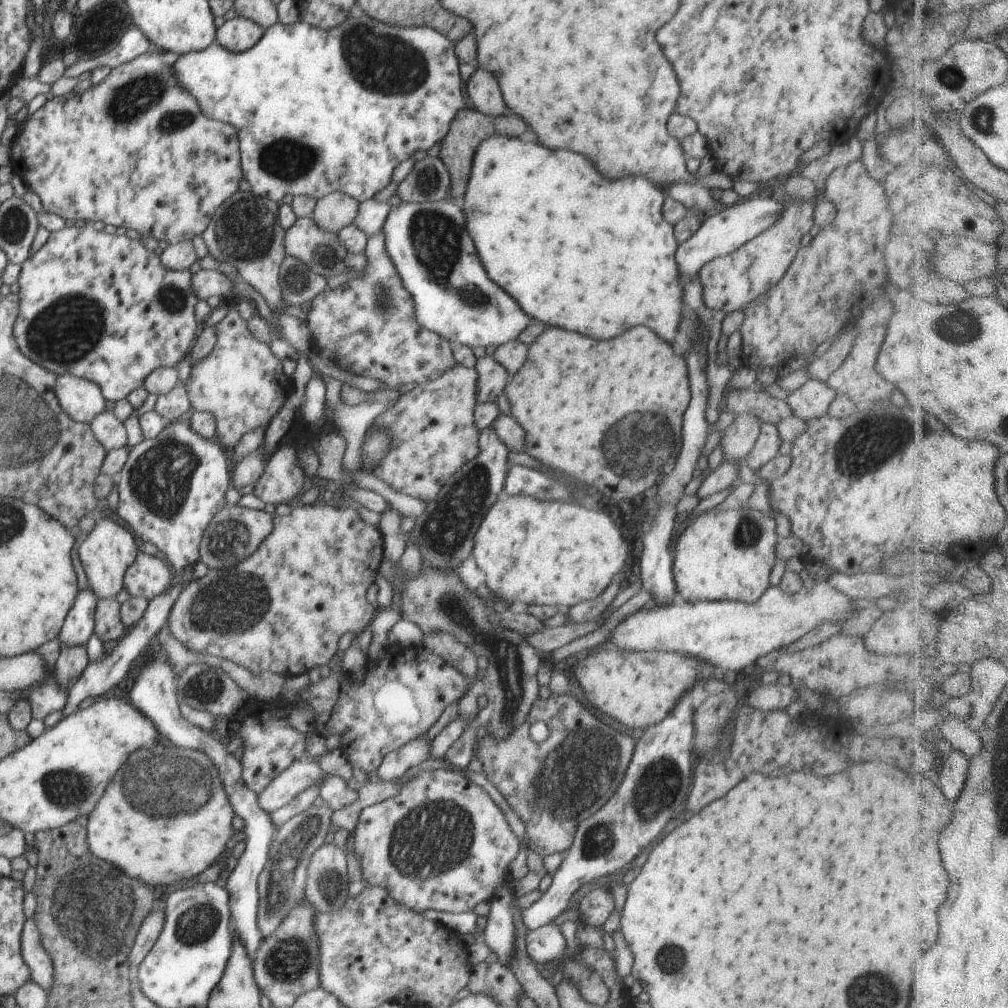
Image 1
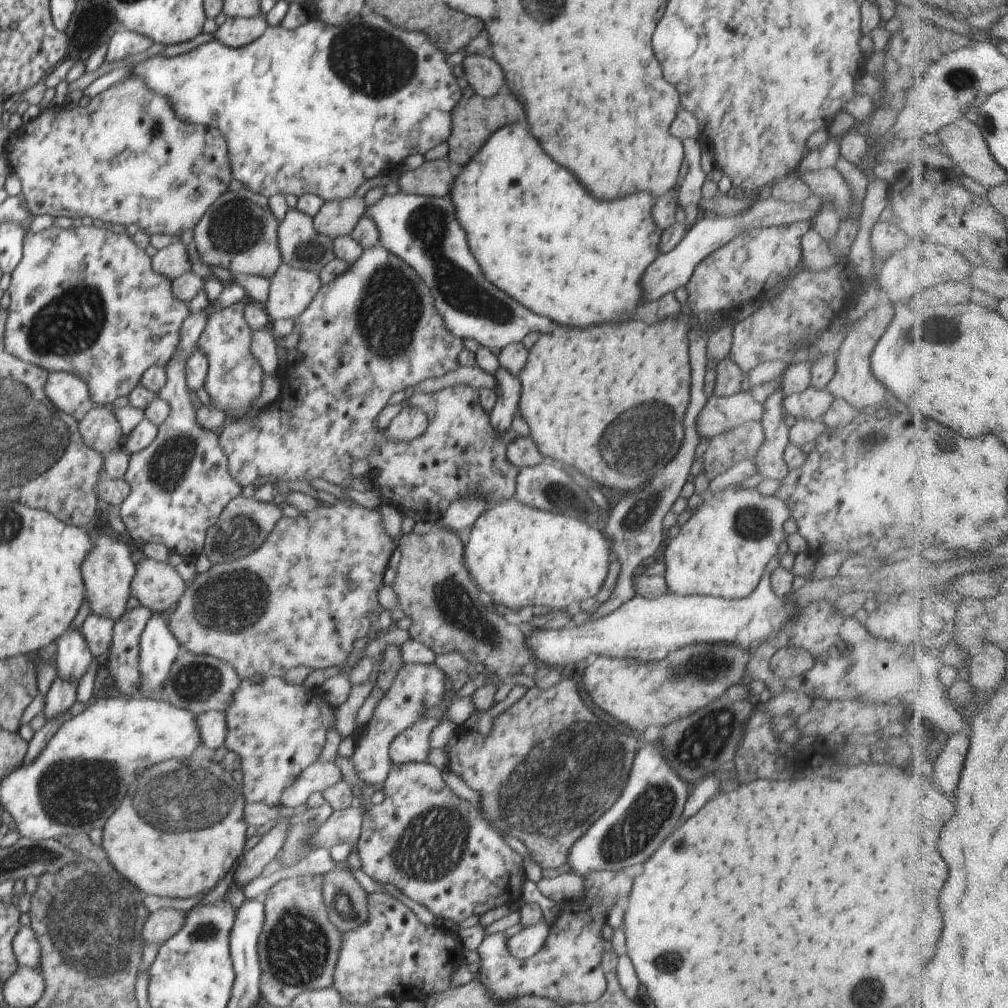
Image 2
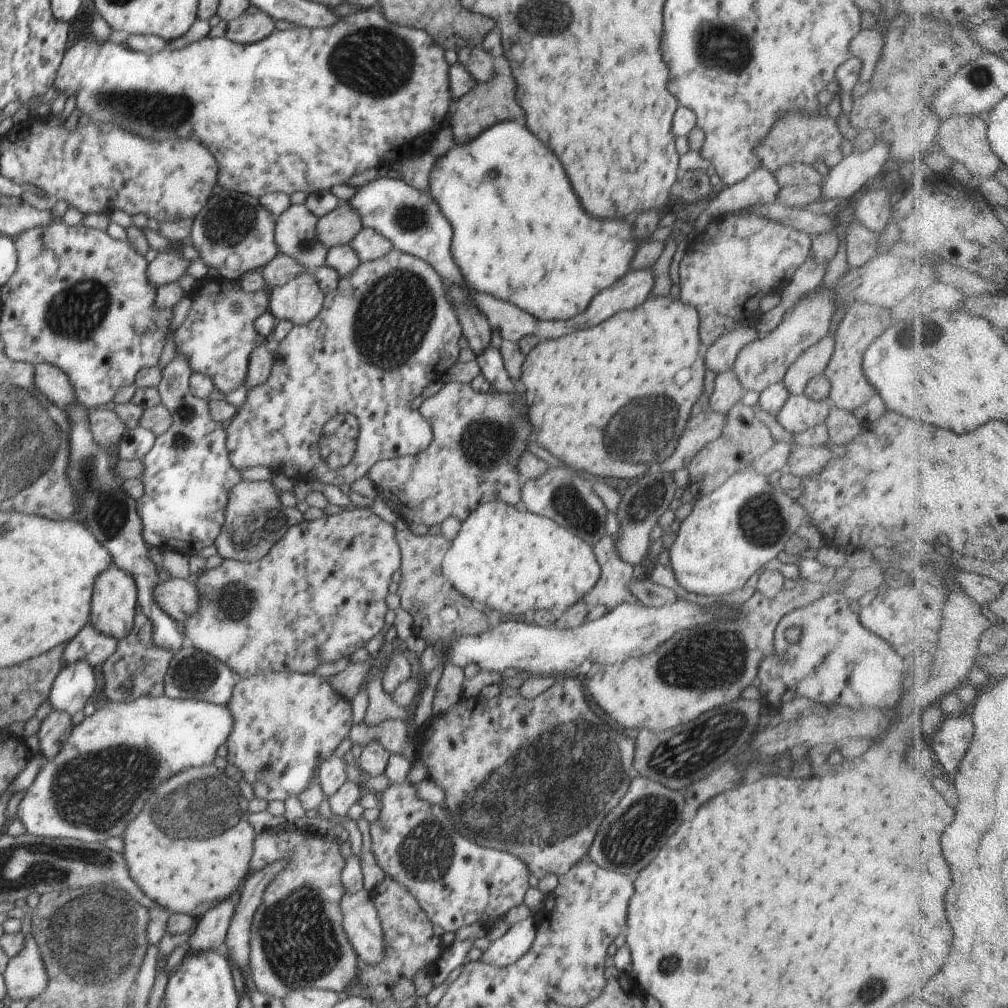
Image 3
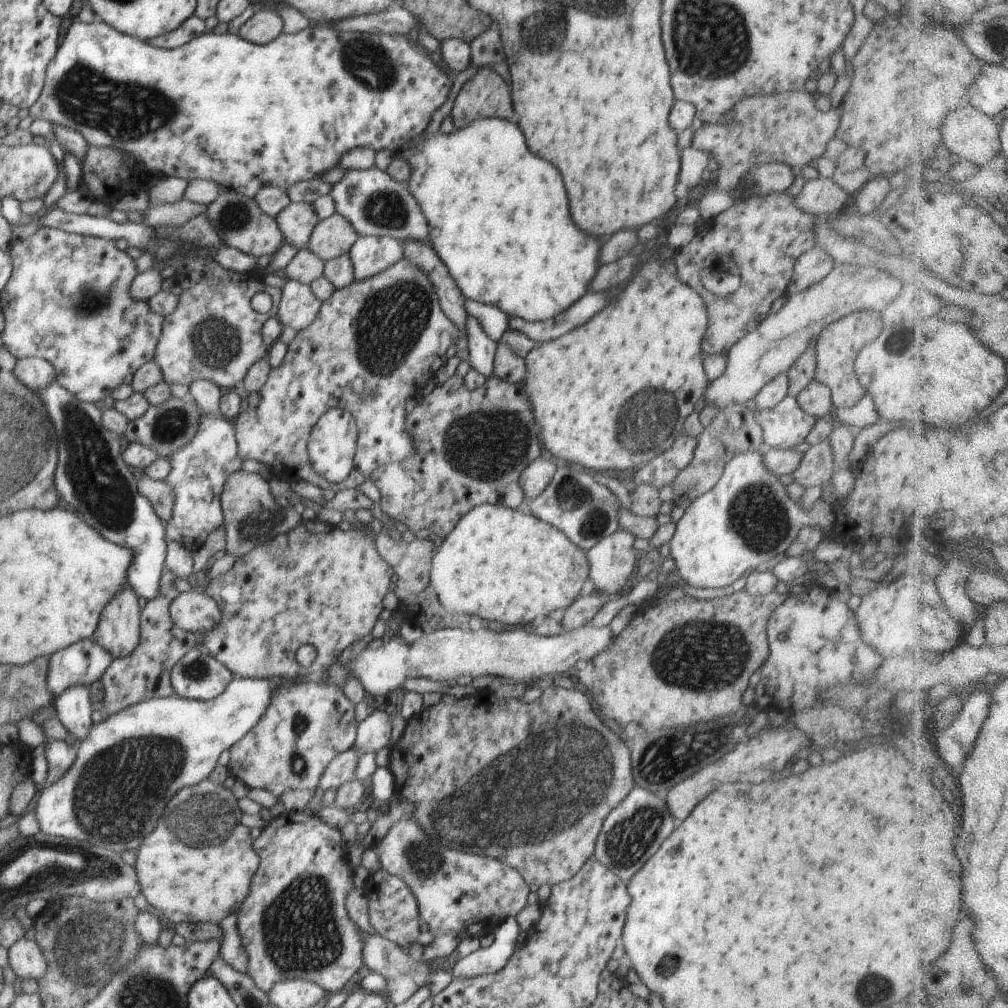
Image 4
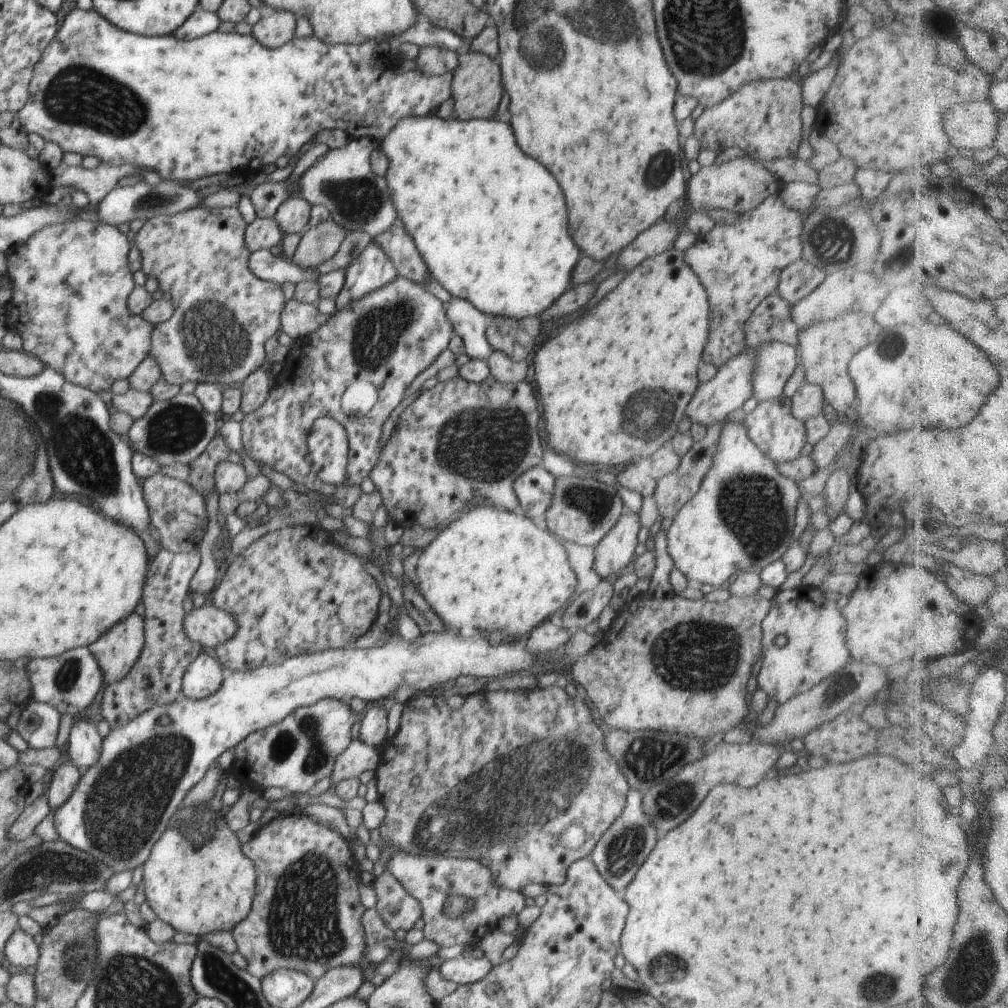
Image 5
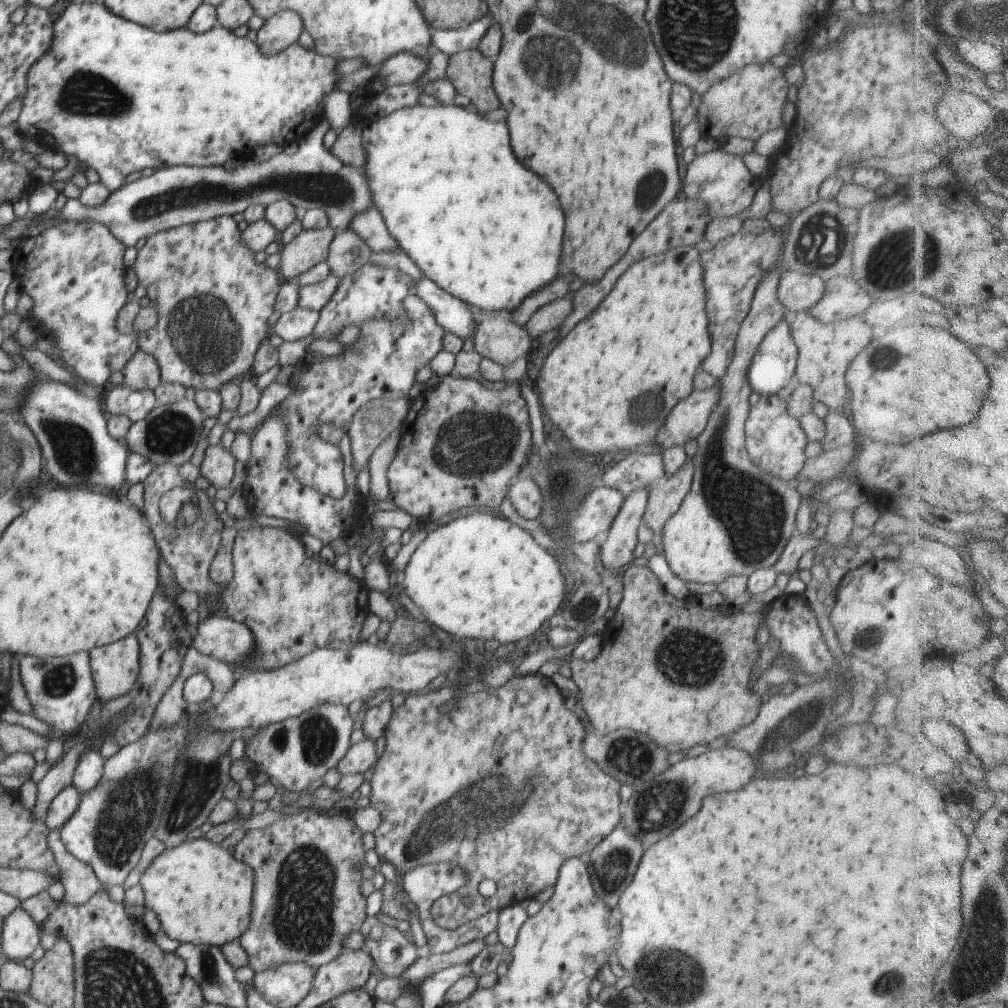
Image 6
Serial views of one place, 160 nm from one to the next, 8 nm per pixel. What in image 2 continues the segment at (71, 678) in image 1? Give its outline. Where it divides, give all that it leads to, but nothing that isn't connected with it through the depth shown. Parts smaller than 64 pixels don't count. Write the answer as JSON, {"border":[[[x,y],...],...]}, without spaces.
{"border":[[[56,678],[45,696],[42,714],[47,722],[58,719],[61,715],[70,712],[70,708],[76,702],[77,686],[78,683],[69,679]]]}

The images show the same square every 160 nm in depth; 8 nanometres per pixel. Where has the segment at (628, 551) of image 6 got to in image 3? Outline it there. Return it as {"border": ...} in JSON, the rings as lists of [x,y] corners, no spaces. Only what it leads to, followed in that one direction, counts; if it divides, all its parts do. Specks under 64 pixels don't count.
{"border":[[[604,535],[594,546],[593,551],[601,568],[600,578],[593,589],[583,596],[584,604],[592,608],[607,606],[616,608],[622,603],[636,603],[629,584],[637,576],[634,566],[622,560],[616,546],[616,536]]]}

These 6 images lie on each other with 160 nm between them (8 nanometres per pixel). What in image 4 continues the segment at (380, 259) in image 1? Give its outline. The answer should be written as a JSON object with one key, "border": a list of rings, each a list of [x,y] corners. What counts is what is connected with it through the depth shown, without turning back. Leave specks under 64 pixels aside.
{"border":[[[405,258],[400,259],[396,264],[393,264],[385,271],[369,279],[363,281],[354,280],[351,285],[345,286],[343,289],[336,289],[333,296],[321,304],[315,322],[309,324],[308,328],[298,332],[294,340],[288,344],[288,350],[281,366],[278,366],[275,370],[271,369],[264,386],[258,392],[248,395],[248,402],[245,402],[242,411],[235,418],[235,423],[233,423],[237,440],[238,456],[243,461],[252,458],[252,460],[258,460],[258,462],[262,462],[262,464],[266,464],[266,466],[272,466],[272,468],[276,468],[278,474],[284,472],[284,470],[290,472],[290,474],[294,474],[296,478],[300,478],[302,474],[310,474],[310,476],[300,478],[300,480],[312,480],[312,483],[326,482],[326,479],[318,476],[316,472],[313,471],[309,459],[309,452],[307,451],[307,444],[312,427],[316,424],[316,421],[327,410],[333,408],[352,413],[358,429],[358,444],[350,475],[372,474],[374,470],[377,470],[377,468],[382,465],[400,462],[407,456],[410,456],[415,451],[415,447],[409,436],[409,425],[405,422],[405,416],[407,415],[406,400],[408,400],[408,398],[418,397],[429,380],[436,382],[436,371],[440,366],[444,366],[447,360],[445,357],[446,351],[450,346],[454,345],[456,340],[461,336],[459,328],[442,312],[436,293],[435,288],[432,286],[429,278],[426,278],[422,269]]]}

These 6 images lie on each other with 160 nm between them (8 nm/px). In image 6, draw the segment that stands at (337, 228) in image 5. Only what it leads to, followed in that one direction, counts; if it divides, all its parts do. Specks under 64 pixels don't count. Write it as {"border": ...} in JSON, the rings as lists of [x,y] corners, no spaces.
{"border":[[[331,226],[325,229],[312,229],[302,230],[300,234],[297,234],[288,244],[284,245],[282,251],[280,251],[280,264],[279,271],[277,272],[278,277],[283,277],[284,283],[292,282],[299,274],[306,272],[318,263],[327,260],[329,255],[329,246],[334,240],[336,230]]]}

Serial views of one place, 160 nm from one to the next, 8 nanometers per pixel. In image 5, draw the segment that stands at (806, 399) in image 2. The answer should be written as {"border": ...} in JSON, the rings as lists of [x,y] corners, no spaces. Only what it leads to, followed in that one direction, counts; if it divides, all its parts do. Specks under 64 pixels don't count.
{"border":[[[780,396],[764,402],[748,414],[743,414],[742,422],[746,427],[748,438],[776,465],[795,461],[800,450],[807,442],[806,429],[803,421],[794,418],[791,413],[791,399]]]}

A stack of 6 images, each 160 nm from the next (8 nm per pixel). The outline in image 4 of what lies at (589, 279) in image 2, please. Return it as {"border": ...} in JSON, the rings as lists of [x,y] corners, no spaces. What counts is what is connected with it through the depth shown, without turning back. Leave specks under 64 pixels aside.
{"border":[[[498,117],[477,118],[462,128],[455,128],[450,134],[442,134],[441,131],[434,134],[422,133],[406,144],[397,155],[409,162],[411,169],[406,186],[427,218],[429,232],[427,242],[433,248],[435,255],[443,262],[447,273],[455,280],[465,298],[495,306],[509,317],[518,317],[528,322],[540,322],[553,319],[586,294],[587,286],[596,274],[596,266],[599,267],[599,264],[596,264],[596,258],[600,252],[600,244],[572,224],[570,204],[568,204],[568,196],[566,196],[560,172],[546,160],[528,152],[528,146],[524,144],[524,134],[520,132],[518,126],[508,122],[508,119]]]}

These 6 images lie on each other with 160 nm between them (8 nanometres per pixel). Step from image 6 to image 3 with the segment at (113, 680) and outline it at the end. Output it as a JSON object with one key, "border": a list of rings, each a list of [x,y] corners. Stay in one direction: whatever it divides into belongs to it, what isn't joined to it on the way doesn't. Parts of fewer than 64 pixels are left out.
{"border":[[[112,564],[95,580],[89,622],[97,631],[115,638],[118,642],[132,632],[136,603],[137,586],[132,575]]]}

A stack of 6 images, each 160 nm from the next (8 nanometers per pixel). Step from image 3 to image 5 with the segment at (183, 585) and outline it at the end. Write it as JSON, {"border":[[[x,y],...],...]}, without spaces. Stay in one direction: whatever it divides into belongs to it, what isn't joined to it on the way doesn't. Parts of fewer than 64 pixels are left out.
{"border":[[[207,602],[185,615],[183,627],[190,640],[200,643],[203,648],[215,649],[230,640],[239,626],[231,614]]]}

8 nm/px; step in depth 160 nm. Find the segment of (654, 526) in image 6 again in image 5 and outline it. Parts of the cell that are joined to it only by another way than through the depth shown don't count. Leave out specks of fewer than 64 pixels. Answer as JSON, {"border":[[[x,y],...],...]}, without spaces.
{"border":[[[722,421],[708,428],[706,436],[702,440],[693,443],[691,449],[684,456],[681,456],[678,468],[656,483],[653,496],[661,522],[673,520],[676,513],[697,493],[701,480],[710,468],[711,458],[719,439],[719,432],[724,423]]]}

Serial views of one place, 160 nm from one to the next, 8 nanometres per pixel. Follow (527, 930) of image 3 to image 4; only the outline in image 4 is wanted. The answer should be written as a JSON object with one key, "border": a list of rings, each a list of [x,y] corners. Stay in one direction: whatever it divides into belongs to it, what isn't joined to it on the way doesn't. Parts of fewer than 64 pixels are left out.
{"border":[[[514,917],[504,920],[495,929],[495,941],[491,946],[480,948],[465,958],[454,958],[450,966],[453,976],[473,979],[502,970],[518,950],[517,940],[521,931]]]}

